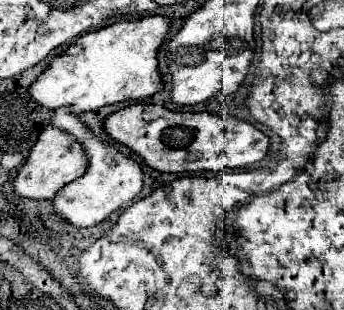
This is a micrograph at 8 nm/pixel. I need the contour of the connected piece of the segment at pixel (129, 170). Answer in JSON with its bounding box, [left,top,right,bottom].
[50,108,142,228]

